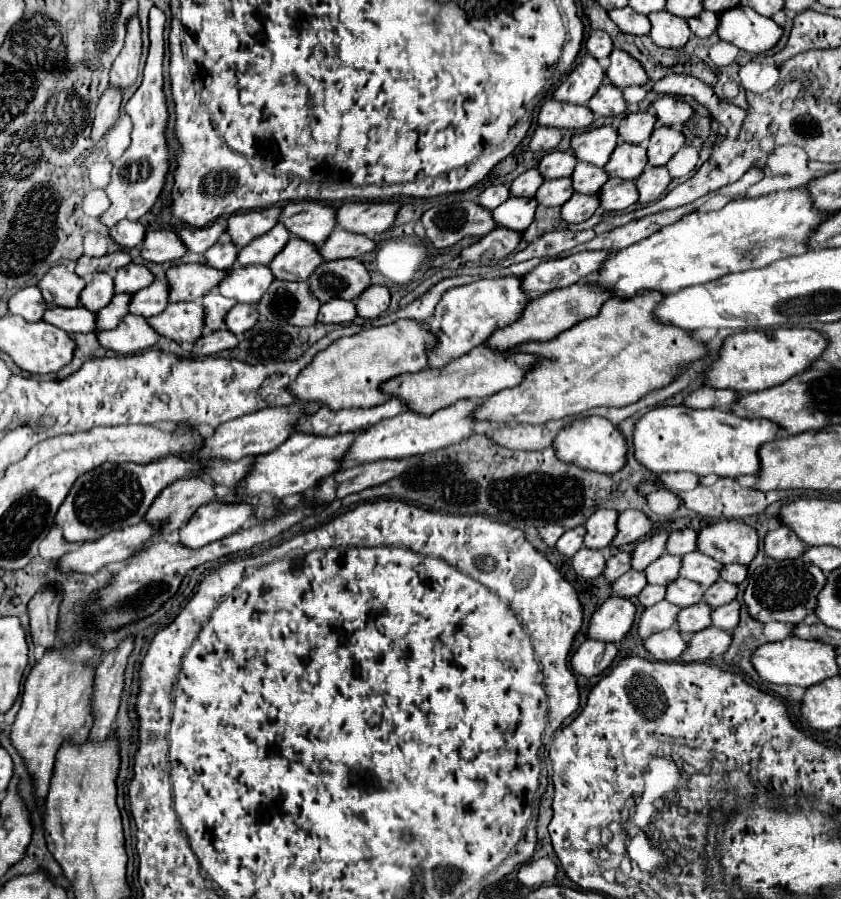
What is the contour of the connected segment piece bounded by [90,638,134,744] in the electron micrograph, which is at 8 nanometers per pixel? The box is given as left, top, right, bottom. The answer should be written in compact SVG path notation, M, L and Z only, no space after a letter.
M126 638L116 650L104 654L102 664L96 668L92 686L94 724L90 728L90 742L94 744L102 744L112 730L116 710L120 704L120 692L124 686L124 668L132 648L132 638Z

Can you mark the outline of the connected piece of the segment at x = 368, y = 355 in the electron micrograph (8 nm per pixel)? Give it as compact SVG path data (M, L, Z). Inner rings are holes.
M396 320L388 326L362 330L354 336L340 338L318 352L314 360L288 386L288 390L298 400L318 402L330 410L380 406L388 400L388 396L380 392L380 384L394 376L426 368L428 358L424 348L432 344L434 338L430 332L426 332L426 326L414 324L414 320Z

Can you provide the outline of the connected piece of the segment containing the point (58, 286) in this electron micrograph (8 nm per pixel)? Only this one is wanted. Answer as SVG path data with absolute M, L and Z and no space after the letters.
M58 264L46 272L46 276L38 282L38 288L42 288L44 300L52 306L64 306L74 308L80 302L80 292L86 286L86 282L80 276L74 276L64 264Z

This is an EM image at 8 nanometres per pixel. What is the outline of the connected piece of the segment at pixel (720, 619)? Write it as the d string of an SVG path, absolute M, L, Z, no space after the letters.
M734 600L722 608L716 608L712 616L712 624L724 630L734 630L740 624L740 602Z

